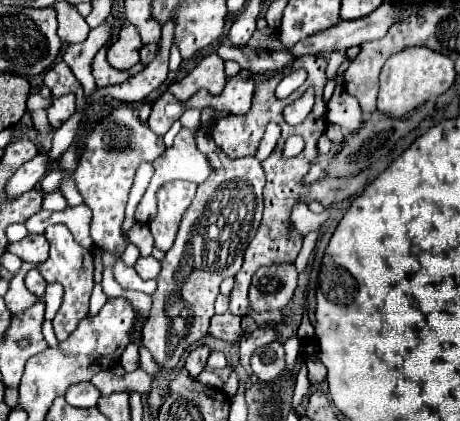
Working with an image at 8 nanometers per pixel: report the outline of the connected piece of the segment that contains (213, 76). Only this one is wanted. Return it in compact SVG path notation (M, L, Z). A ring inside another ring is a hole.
M209 54L183 80L163 84L161 92L173 92L179 100L187 100L199 88L207 88L211 94L219 94L225 86L225 80L223 58L219 54Z

